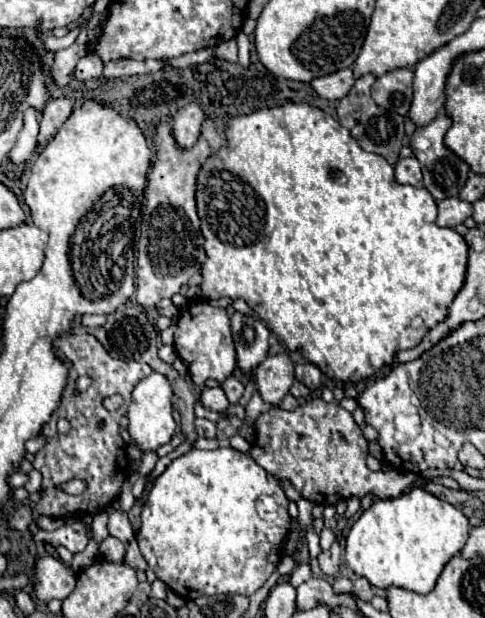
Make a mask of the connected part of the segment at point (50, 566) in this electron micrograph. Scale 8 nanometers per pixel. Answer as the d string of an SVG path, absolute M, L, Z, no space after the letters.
M52 556L40 558L36 562L36 578L38 578L36 596L42 602L50 602L54 598L66 600L76 588L76 574L66 564Z

